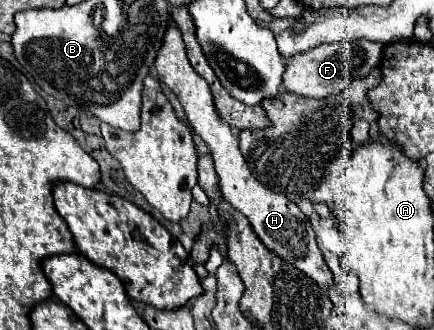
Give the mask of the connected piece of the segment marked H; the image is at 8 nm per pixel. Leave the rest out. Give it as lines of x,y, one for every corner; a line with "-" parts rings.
170,21
168,29
166,29
166,35
164,35
164,41
158,51
154,67
156,67
158,79
164,85
168,85
174,91
174,95
178,97
178,101
182,103
192,129
208,145
210,155
214,159
214,169
218,175
218,187
220,187
222,199
226,203
230,203
230,207
236,207
250,221
250,227
254,229
258,239
272,253
276,253
280,259
288,261
290,265
300,269
304,275
314,279
322,289
330,289
334,285
334,277
322,257
322,251
316,245
314,231
312,231
308,219
302,215
302,211
298,209
296,203
286,199
282,193
274,193
272,189
260,185
256,181
256,177
250,173
250,169
240,153
238,137
232,133
232,127
224,125
224,121
220,121
220,115
216,115
216,105
212,101
208,83
188,63
188,57
184,51
184,41
182,41
180,31
176,29
174,21

